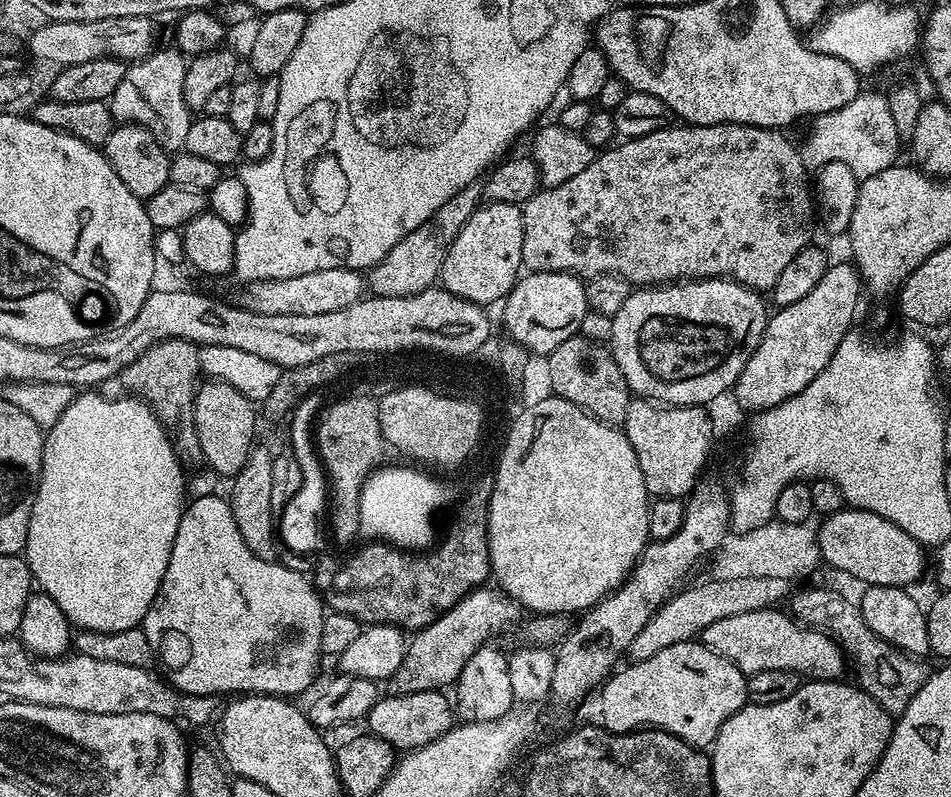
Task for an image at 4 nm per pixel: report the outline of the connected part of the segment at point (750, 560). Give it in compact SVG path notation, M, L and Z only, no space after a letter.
M777 519L756 530L729 533L712 559L714 564L710 572L711 577L720 581L750 577L782 578L789 581L812 573L822 562L820 545L813 527L808 524L786 523Z

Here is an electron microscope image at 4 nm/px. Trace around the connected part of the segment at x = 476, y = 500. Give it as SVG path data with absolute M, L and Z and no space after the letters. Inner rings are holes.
M484 486L468 494L444 541L431 550L407 551L385 542L368 542L361 552L345 560L340 556L322 557L316 564L314 587L325 605L331 611L350 614L364 626L393 624L401 630L419 630L446 614L463 596L475 592L490 576L488 500L492 490Z

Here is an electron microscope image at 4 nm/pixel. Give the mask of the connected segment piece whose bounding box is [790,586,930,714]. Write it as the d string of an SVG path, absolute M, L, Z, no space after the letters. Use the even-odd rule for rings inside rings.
M831 587L804 588L794 596L791 597L791 615L807 627L827 632L844 649L847 659L856 663L855 679L865 694L874 698L874 702L878 702L878 706L882 706L889 714L904 712L914 694L918 694L928 680L930 668L923 664L925 661L878 638L874 630L866 626L859 607L846 602Z

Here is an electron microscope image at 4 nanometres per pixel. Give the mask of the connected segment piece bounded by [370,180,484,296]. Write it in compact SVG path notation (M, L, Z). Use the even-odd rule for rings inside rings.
M480 180L470 182L462 190L458 190L458 194L454 194L454 198L450 198L450 202L446 202L442 206L438 206L438 210L433 214L425 224L413 228L410 234L406 234L398 242L398 246L394 246L387 254L386 258L382 258L377 264L370 269L370 292L373 296L409 296L410 294L418 294L422 290L433 287L439 281L440 268L444 265L446 254L450 250L450 246L454 242L454 238L458 238L458 230L462 230L462 226L466 226L466 222L481 207L484 197L484 185Z

